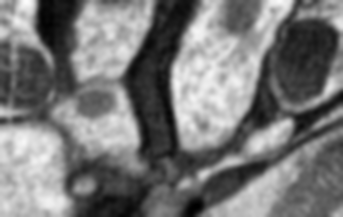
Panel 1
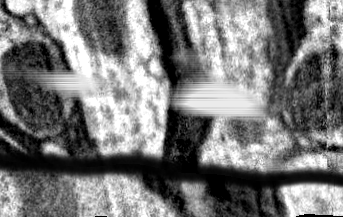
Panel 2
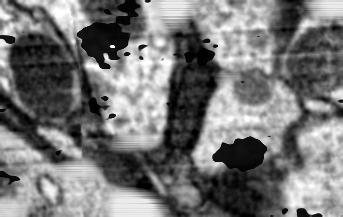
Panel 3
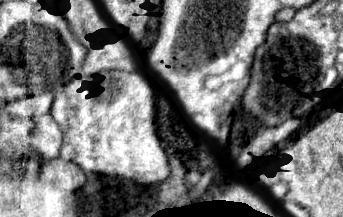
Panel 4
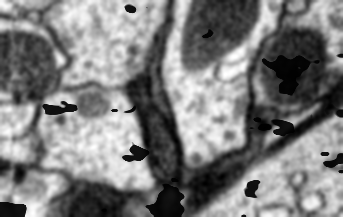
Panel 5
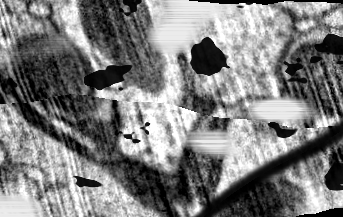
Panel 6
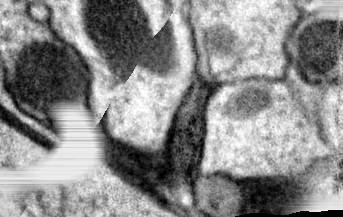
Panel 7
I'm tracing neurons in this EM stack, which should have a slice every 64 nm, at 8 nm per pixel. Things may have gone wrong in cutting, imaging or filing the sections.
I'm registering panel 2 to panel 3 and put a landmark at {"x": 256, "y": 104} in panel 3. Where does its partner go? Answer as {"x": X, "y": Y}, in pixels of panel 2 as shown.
{"x": 253, "y": 142}

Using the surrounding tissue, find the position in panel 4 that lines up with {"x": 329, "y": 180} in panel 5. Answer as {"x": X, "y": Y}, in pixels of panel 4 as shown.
{"x": 317, "y": 189}

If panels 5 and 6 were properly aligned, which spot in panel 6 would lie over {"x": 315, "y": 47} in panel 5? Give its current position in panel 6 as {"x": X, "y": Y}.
{"x": 19, "y": 51}

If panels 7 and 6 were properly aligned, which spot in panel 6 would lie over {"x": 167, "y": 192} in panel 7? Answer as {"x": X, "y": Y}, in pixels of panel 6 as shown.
{"x": 182, "y": 212}

